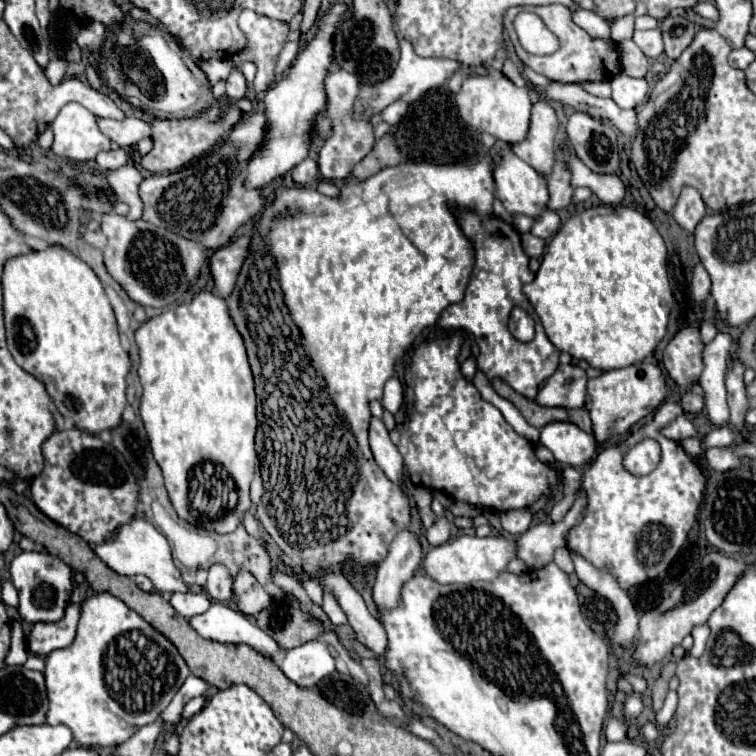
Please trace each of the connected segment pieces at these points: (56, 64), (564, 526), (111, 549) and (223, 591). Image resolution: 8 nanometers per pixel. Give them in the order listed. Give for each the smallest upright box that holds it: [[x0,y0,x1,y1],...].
[[45,54,69,84],[517,494,585,570],[93,516,189,592],[205,564,233,602]]

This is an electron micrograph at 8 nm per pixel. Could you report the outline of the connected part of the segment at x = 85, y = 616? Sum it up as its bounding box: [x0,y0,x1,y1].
[45,592,191,748]

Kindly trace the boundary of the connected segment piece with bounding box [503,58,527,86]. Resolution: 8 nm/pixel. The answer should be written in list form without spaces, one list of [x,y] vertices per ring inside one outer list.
[[[505,60],[505,66],[503,66],[503,74],[507,76],[507,78],[511,78],[517,86],[527,86],[527,80],[521,76],[521,72],[519,72],[519,68],[513,64],[513,60]]]

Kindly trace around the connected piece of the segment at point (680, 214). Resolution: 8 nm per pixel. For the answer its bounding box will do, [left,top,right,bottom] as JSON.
[673,188,705,232]

